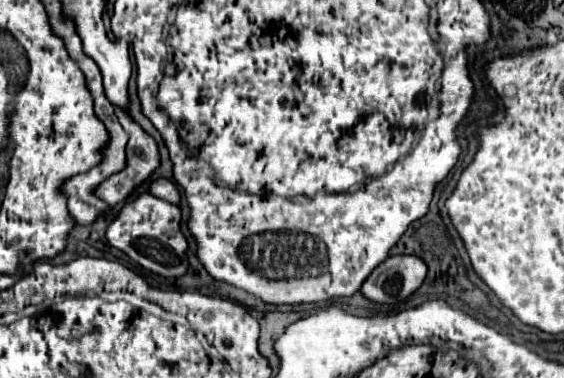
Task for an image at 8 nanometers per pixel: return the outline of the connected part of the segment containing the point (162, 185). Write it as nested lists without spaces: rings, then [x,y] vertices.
[[[157,180],[157,182],[153,182],[151,184],[151,192],[153,192],[153,196],[163,198],[163,200],[173,202],[173,204],[181,202],[181,194],[179,194],[177,186],[173,182],[169,182],[169,180]]]

